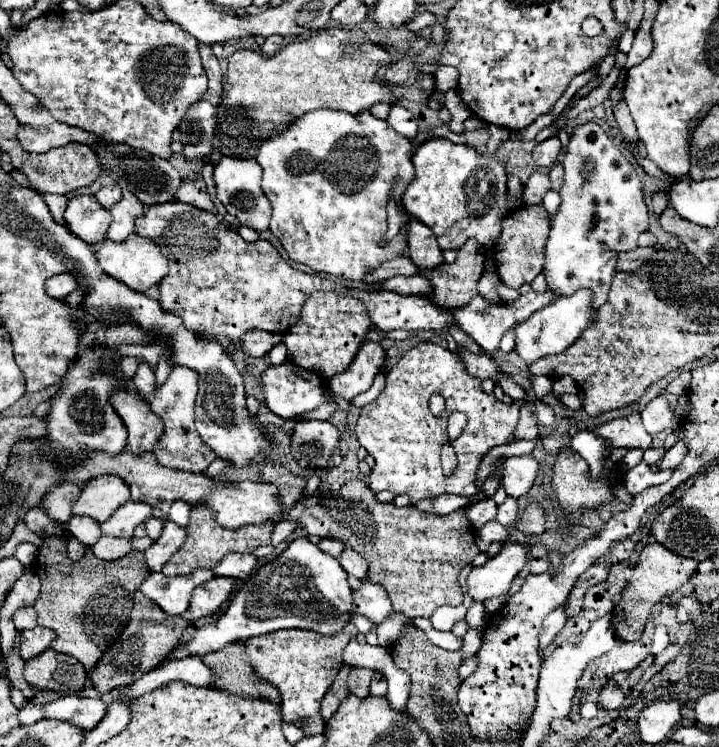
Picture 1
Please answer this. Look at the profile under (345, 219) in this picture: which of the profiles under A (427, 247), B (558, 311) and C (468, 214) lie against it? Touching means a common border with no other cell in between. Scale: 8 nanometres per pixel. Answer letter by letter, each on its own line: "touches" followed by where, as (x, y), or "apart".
A: touches (407, 238)
B: apart
C: touches (415, 175)

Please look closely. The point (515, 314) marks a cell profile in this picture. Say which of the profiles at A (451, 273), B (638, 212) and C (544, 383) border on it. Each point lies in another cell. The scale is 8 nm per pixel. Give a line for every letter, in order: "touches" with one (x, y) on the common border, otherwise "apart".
A: touches (467, 303)
B: touches (554, 290)
C: apart

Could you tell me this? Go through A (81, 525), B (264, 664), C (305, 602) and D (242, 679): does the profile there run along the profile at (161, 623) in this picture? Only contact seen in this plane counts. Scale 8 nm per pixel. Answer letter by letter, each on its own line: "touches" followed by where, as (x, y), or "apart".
A: apart
B: apart
C: touches (173, 651)
D: apart

